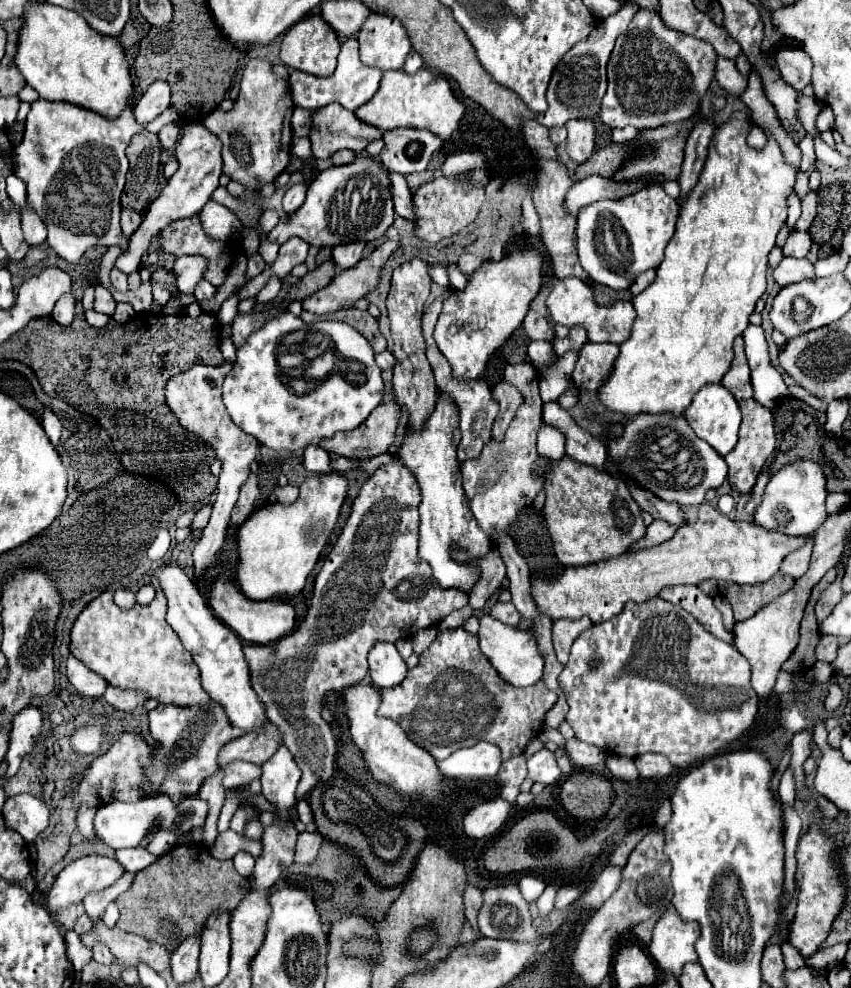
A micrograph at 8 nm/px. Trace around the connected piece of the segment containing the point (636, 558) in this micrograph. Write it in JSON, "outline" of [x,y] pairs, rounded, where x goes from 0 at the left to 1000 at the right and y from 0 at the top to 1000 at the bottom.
{"outline":[[[824,509],[819,529],[798,533],[788,548],[765,556],[737,558],[690,574],[664,574],[662,582],[647,588],[622,584],[624,602],[629,614],[647,627],[692,622],[697,631],[709,631],[727,622],[739,608],[756,610],[788,592],[821,592],[828,586],[852,586],[868,592],[899,590],[915,578],[922,562],[944,552],[946,544],[925,544],[913,537],[899,537],[890,529],[861,527],[835,509]]]}

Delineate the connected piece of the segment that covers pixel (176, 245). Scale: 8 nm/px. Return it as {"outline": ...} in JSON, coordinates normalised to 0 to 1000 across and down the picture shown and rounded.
{"outline":[[[234,218],[199,226],[184,238],[184,242],[187,242],[187,254],[199,256],[203,260],[213,260],[213,258],[241,260],[246,264],[246,268],[243,268],[239,282],[243,282],[253,290],[262,288],[262,284],[267,282],[267,278],[274,270],[274,264],[269,262],[271,248],[264,244],[248,242],[239,234]]]}

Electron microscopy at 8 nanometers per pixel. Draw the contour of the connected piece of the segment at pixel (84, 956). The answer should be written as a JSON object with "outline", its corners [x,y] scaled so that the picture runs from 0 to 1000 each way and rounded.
{"outline":[[[81,942],[81,944],[79,944],[76,954],[79,954],[79,969],[81,969],[81,973],[86,975],[86,979],[88,979],[90,983],[98,981],[98,977],[107,971],[107,961],[102,961],[102,959],[95,954],[95,950],[93,950],[93,946],[90,946],[88,942]]]}

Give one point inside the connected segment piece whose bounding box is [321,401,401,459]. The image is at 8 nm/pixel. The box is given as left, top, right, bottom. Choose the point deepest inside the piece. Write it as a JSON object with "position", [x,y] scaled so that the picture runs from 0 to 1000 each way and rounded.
{"position":[441,441]}

